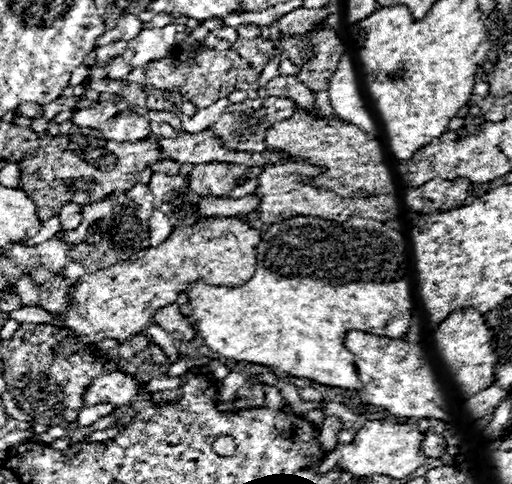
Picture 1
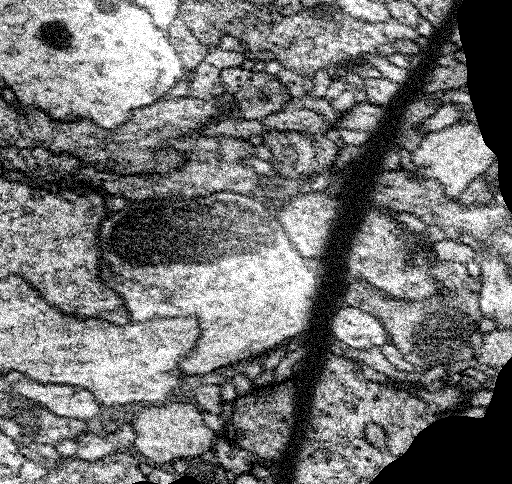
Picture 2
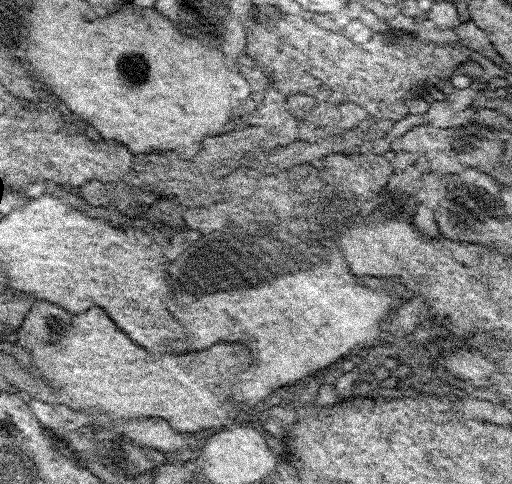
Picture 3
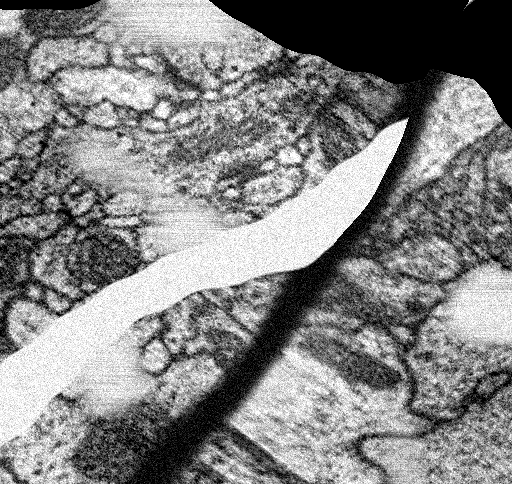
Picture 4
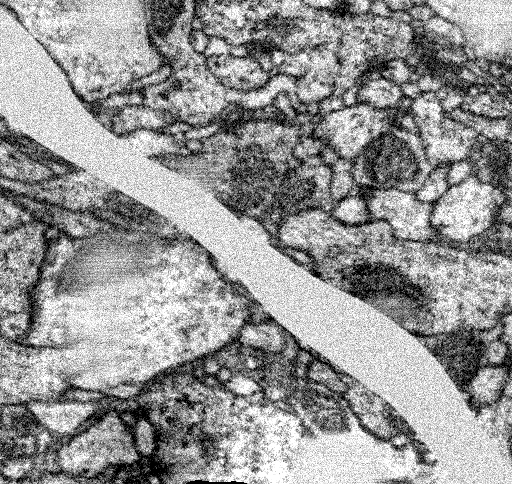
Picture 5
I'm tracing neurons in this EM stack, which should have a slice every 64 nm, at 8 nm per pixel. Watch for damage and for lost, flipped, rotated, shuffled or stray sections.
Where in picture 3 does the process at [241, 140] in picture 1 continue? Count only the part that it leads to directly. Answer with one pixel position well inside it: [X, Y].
[316, 121]

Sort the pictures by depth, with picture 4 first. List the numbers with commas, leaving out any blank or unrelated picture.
4, 5, 3, 2, 1

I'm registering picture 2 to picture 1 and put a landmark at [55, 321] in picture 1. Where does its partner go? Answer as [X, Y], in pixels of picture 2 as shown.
[415, 257]

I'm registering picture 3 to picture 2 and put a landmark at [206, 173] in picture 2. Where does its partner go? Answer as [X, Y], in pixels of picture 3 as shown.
[274, 199]

